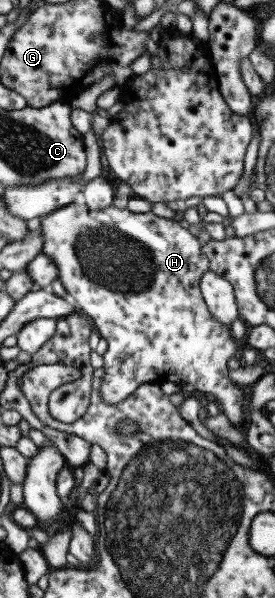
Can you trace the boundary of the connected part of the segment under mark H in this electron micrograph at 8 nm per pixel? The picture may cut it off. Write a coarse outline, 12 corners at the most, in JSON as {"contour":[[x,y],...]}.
{"contour":[[75,200],[42,253],[107,339],[106,404],[214,394],[243,429],[230,326],[174,219]]}

